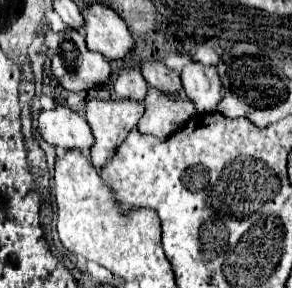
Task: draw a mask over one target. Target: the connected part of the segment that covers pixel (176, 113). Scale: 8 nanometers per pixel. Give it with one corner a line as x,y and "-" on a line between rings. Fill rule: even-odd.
148,89
148,99
144,101
146,113
138,123
142,135
154,135
158,139
168,139
176,131
176,123
186,123
196,117
196,109
188,99
168,99
160,97
158,91

